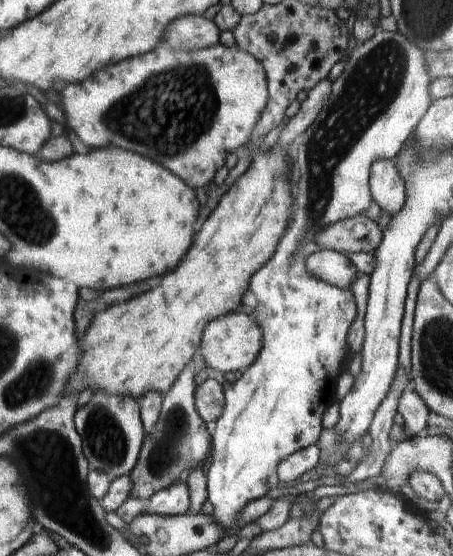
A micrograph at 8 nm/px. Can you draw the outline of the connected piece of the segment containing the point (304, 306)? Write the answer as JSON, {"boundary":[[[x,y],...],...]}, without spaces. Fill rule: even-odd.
{"boundary":[[[378,27],[378,31],[374,32],[374,35],[370,38],[370,41],[366,43],[358,43],[350,48],[348,52],[348,62],[342,71],[342,74],[332,82],[332,91],[330,97],[326,99],[324,107],[320,109],[320,113],[316,116],[316,119],[312,122],[312,125],[308,126],[308,129],[304,133],[300,133],[296,137],[295,142],[298,143],[298,163],[299,169],[297,170],[296,187],[298,187],[298,193],[293,195],[293,202],[296,205],[296,211],[291,215],[292,221],[287,227],[285,234],[281,237],[280,243],[275,247],[274,255],[250,278],[249,280],[249,296],[248,300],[253,304],[252,316],[256,323],[260,325],[262,331],[262,349],[258,353],[256,361],[243,371],[242,376],[234,383],[229,383],[227,380],[222,383],[225,407],[222,415],[218,418],[218,421],[211,427],[212,435],[212,461],[210,461],[210,467],[208,467],[208,473],[206,473],[207,481],[207,497],[208,501],[212,503],[214,507],[213,515],[214,519],[218,521],[219,525],[224,527],[224,533],[226,536],[232,535],[236,532],[236,523],[238,523],[238,515],[240,511],[251,503],[261,497],[266,496],[266,493],[272,489],[272,487],[278,487],[279,477],[277,474],[278,465],[281,461],[284,461],[285,457],[292,455],[295,451],[304,449],[309,445],[316,444],[322,430],[322,420],[326,410],[338,400],[336,398],[336,385],[338,378],[344,372],[342,365],[345,363],[345,359],[348,357],[348,333],[354,319],[357,315],[356,302],[354,296],[351,293],[351,288],[340,289],[336,285],[330,285],[324,281],[318,280],[316,277],[312,277],[306,269],[306,259],[320,251],[318,243],[316,243],[316,235],[319,231],[324,231],[328,225],[336,223],[336,221],[344,221],[344,219],[352,219],[352,217],[358,217],[362,215],[365,210],[370,207],[372,203],[372,194],[370,193],[369,177],[372,169],[372,163],[378,161],[378,159],[387,159],[392,161],[394,157],[400,154],[400,149],[405,147],[405,141],[410,137],[410,134],[416,129],[418,122],[422,119],[424,113],[426,113],[428,106],[433,102],[430,97],[430,82],[433,80],[428,71],[426,71],[426,61],[424,61],[424,50],[420,46],[416,45],[412,40],[406,39],[399,31],[394,33],[385,32],[383,29]]]}

